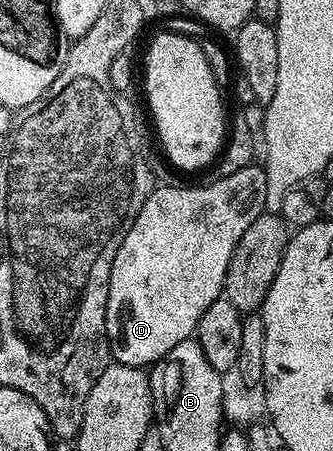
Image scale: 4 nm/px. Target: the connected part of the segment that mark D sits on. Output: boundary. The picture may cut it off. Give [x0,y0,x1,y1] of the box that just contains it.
[106,163,266,369]

